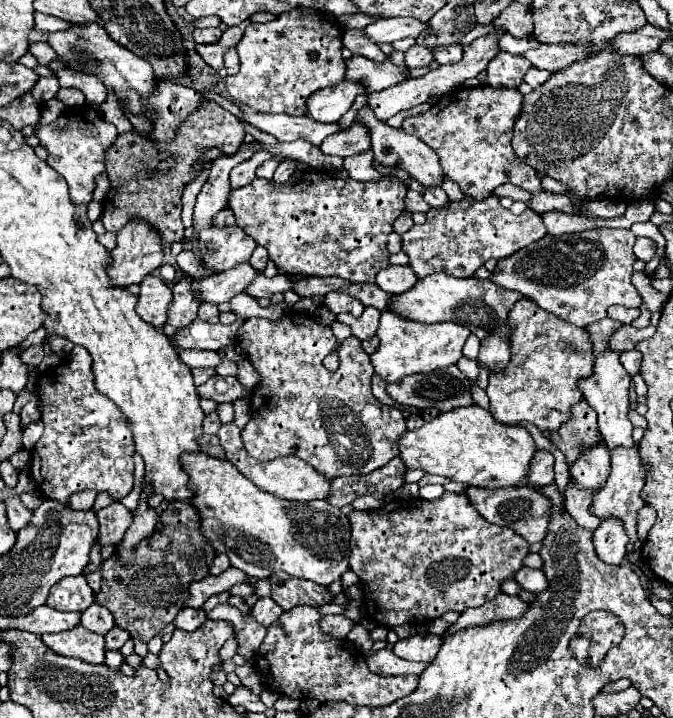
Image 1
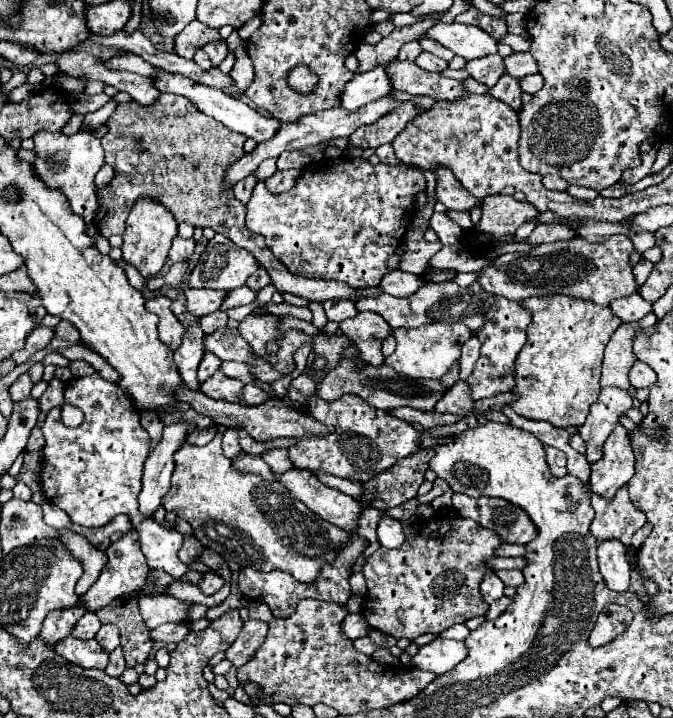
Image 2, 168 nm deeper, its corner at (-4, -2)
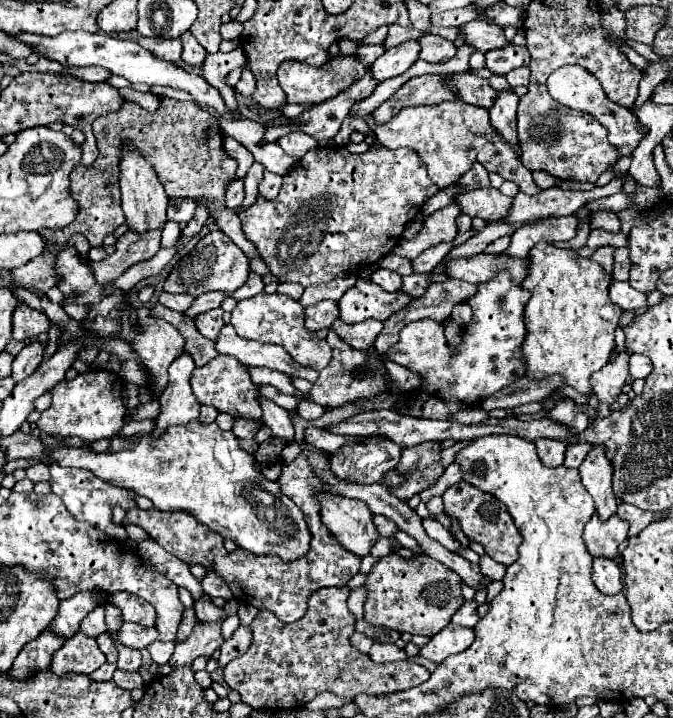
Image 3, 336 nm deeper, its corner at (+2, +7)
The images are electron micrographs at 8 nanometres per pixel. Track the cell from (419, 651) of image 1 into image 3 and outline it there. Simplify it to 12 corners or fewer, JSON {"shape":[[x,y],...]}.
{"shape":[[450,623],[420,655],[440,665],[468,649],[474,629]]}

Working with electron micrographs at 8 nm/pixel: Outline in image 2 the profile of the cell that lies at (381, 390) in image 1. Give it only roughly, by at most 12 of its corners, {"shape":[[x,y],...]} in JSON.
{"shape":[[360,312],[342,320],[344,336],[356,344],[364,362],[380,368],[380,346],[390,334],[378,314]]}

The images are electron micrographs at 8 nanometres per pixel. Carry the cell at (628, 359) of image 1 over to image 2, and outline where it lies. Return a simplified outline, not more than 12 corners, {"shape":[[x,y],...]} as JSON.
{"shape":[[636,360],[630,368],[630,382],[636,390],[650,388],[656,372]]}

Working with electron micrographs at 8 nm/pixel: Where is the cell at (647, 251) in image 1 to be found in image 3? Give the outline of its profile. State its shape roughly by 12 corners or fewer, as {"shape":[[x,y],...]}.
{"shape":[[628,249],[614,251],[616,281],[628,281]]}

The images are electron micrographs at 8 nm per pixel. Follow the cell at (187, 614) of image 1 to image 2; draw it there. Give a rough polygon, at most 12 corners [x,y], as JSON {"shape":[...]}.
{"shape":[[172,622],[150,630],[154,642],[184,640],[190,632],[190,622]]}

